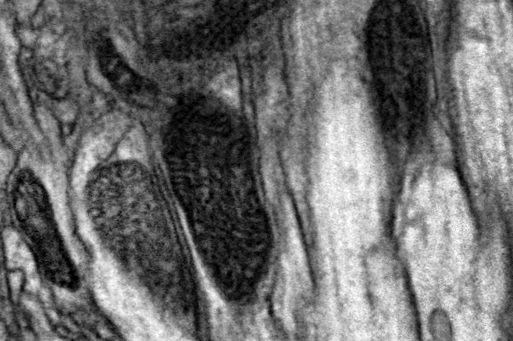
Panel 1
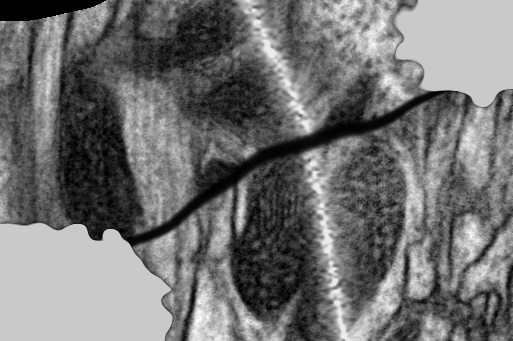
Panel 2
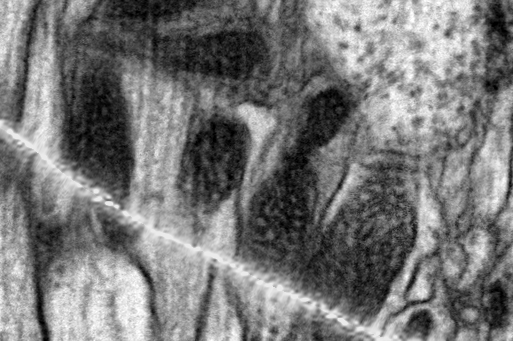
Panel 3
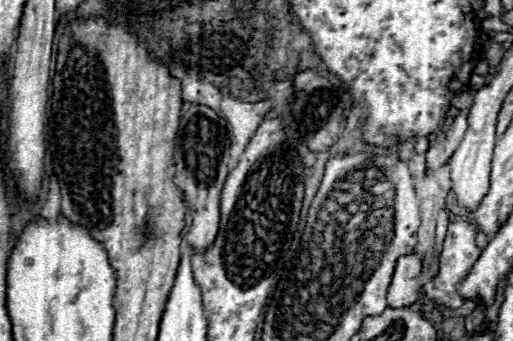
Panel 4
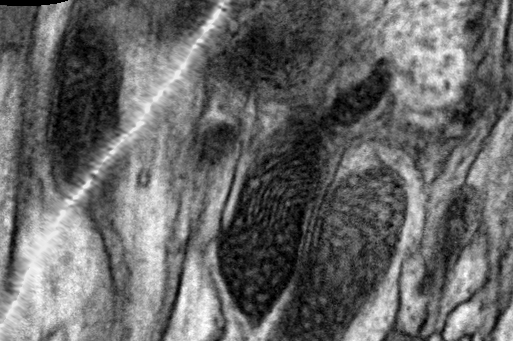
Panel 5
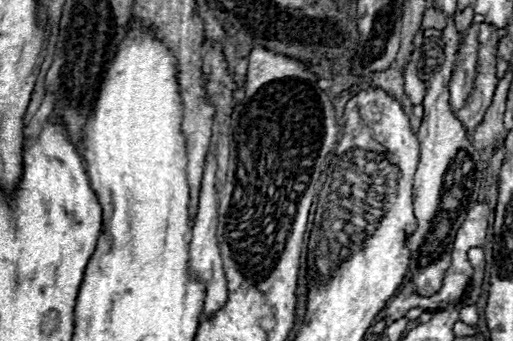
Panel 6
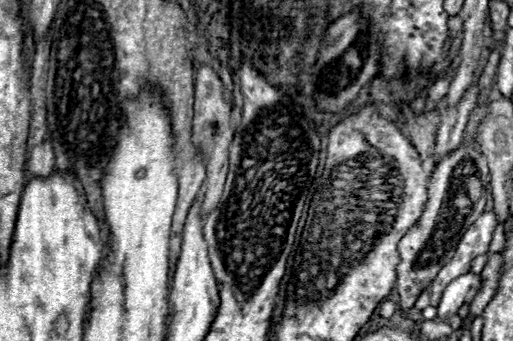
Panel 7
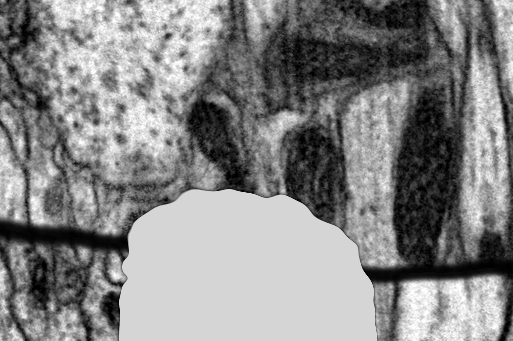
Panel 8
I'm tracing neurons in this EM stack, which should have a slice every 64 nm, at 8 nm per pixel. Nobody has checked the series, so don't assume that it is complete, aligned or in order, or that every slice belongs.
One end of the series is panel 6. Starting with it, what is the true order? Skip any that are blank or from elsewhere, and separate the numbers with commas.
6, 1, 7, 5, 2, 4, 3, 8

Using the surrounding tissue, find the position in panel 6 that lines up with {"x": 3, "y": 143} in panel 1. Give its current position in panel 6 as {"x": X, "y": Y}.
{"x": 482, "y": 122}

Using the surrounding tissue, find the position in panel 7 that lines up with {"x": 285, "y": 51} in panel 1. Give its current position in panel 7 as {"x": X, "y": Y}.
{"x": 192, "y": 40}

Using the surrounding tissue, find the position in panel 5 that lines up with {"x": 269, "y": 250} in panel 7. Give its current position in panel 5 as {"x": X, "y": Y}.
{"x": 278, "y": 271}

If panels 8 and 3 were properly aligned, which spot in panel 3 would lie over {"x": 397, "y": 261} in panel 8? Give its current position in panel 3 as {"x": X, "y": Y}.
{"x": 144, "y": 243}

